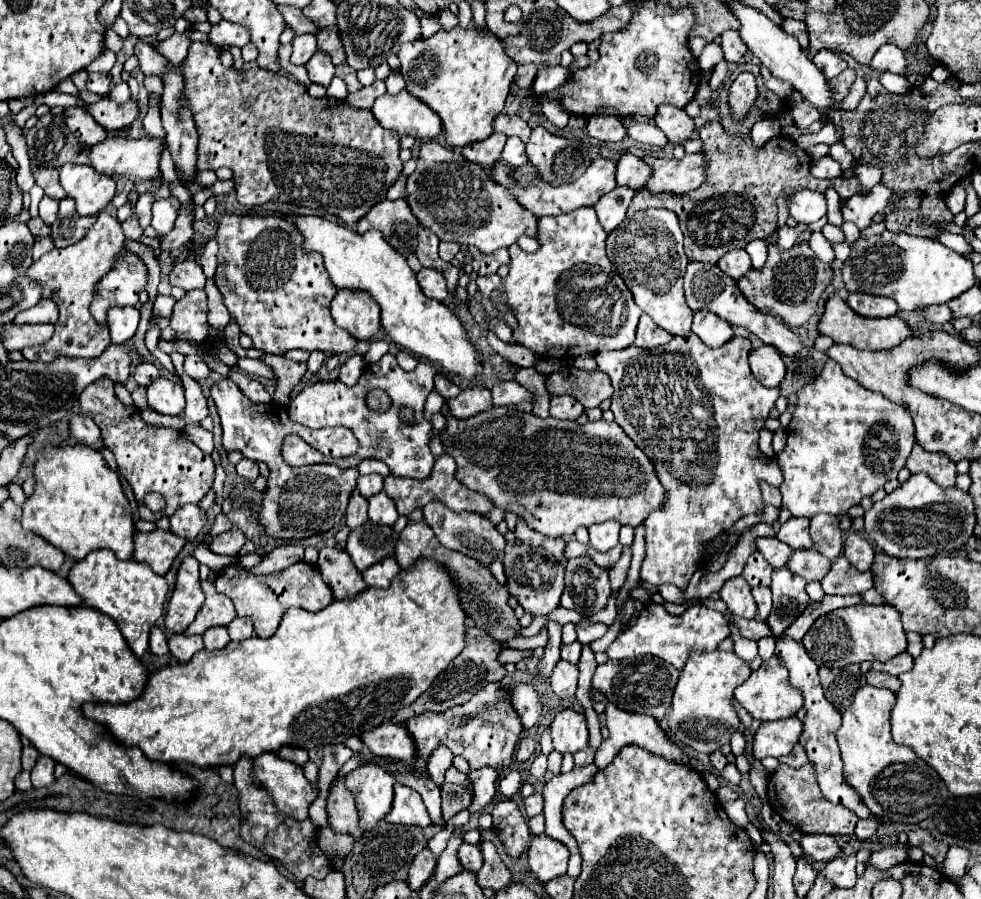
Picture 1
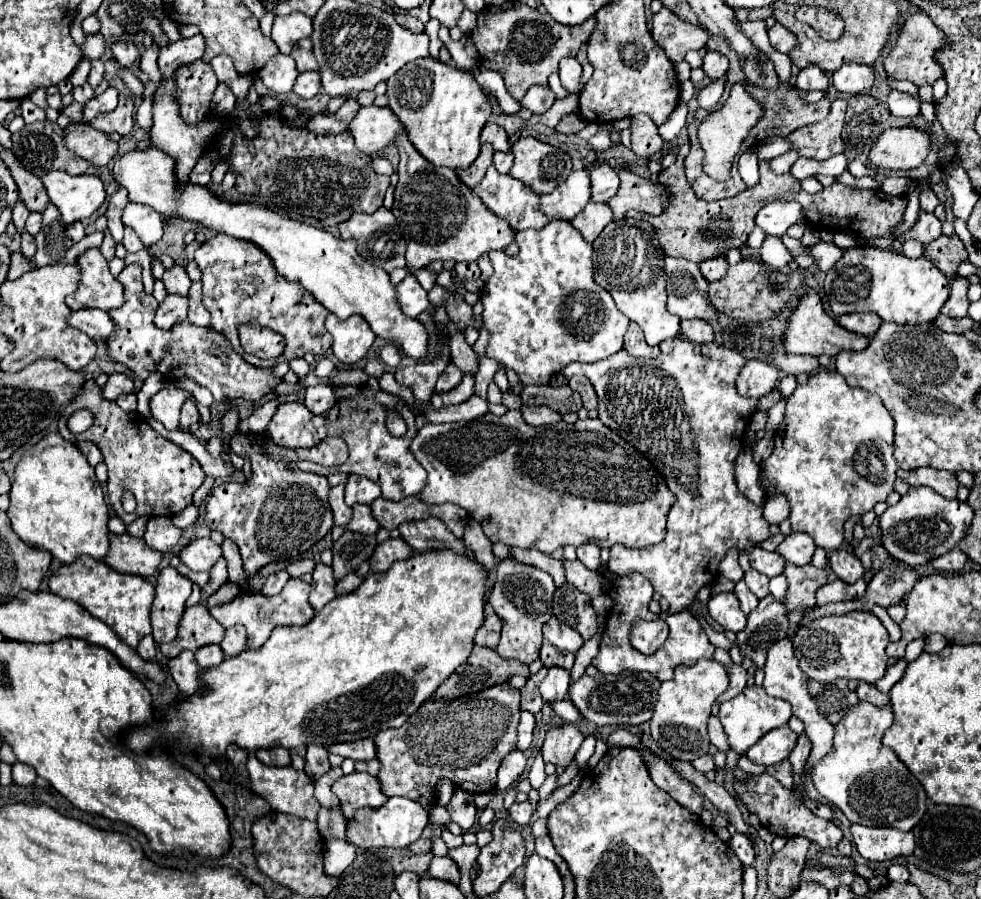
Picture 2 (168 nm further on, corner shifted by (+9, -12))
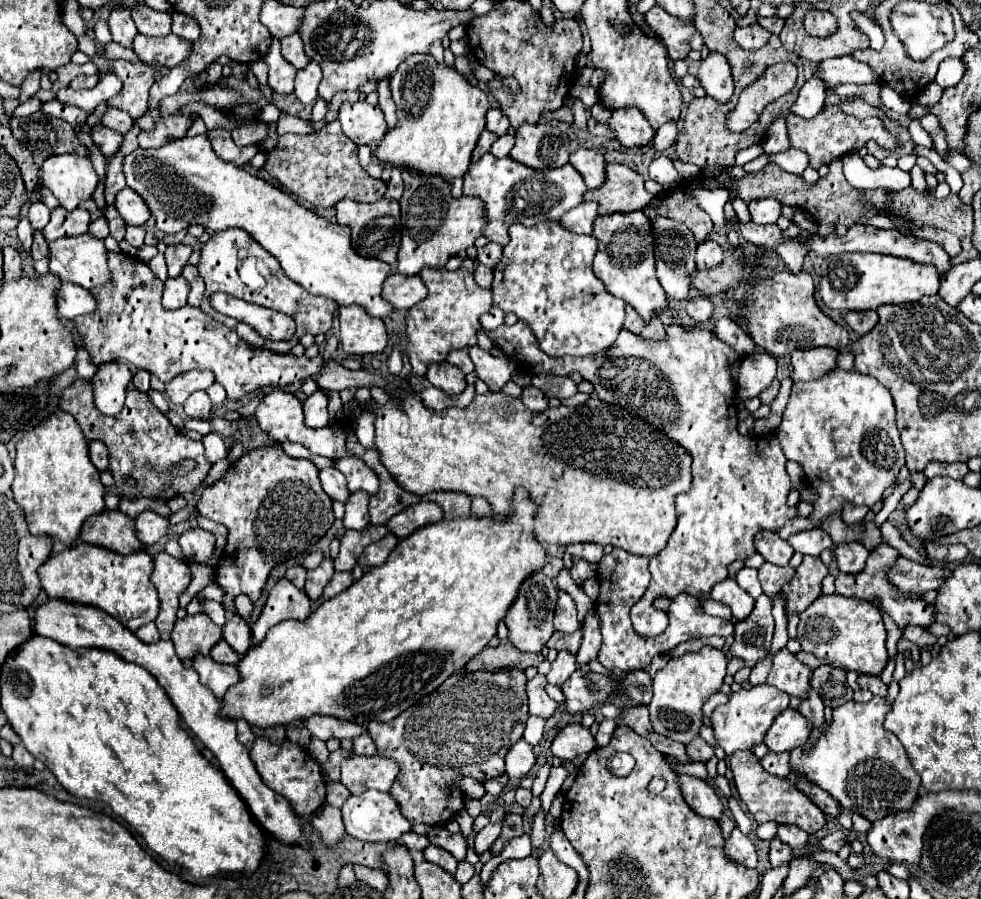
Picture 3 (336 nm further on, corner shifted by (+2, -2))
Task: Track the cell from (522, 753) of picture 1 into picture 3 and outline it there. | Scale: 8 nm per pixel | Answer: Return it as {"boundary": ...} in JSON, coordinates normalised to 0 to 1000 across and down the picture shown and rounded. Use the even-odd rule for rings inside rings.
{"boundary":[[[530,823],[526,825],[518,839],[516,839],[516,861],[520,868],[528,868],[528,865],[534,865],[540,854],[544,852],[546,843],[544,843],[544,836],[542,836],[542,830],[536,825],[536,823]]]}

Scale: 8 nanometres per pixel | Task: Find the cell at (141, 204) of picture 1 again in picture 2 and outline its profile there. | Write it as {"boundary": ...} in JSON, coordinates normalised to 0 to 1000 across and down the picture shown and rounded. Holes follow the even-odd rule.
{"boundary":[[[127,254],[127,263],[125,263],[125,274],[129,280],[142,280],[146,274],[146,269],[142,267],[142,263],[134,256],[134,254]]]}

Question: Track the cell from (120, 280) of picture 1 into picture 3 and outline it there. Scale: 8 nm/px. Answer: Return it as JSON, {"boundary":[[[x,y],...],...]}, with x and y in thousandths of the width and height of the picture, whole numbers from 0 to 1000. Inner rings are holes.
{"boundary":[[[94,260],[61,265],[61,267],[53,269],[51,271],[51,303],[59,305],[63,314],[80,316],[90,323],[114,314],[112,298],[110,298],[110,278],[106,274],[106,267],[96,265]]]}

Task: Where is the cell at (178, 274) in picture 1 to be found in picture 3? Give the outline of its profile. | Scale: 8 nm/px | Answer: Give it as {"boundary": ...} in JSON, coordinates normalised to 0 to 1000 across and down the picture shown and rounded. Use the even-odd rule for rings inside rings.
{"boundary":[[[179,271],[179,274],[171,274],[169,276],[169,294],[171,294],[171,307],[173,309],[179,309],[186,305],[186,298],[192,294],[194,289],[194,283],[196,283],[196,276],[194,274],[188,274],[188,271]]]}

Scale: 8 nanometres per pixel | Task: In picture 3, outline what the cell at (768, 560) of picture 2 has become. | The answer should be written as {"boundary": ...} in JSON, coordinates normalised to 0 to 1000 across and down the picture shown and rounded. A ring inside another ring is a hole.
{"boundary":[[[773,592],[771,598],[769,598],[769,605],[771,605],[771,612],[785,627],[801,630],[805,625],[807,616],[809,616],[807,607],[801,601],[793,598],[791,592]]]}

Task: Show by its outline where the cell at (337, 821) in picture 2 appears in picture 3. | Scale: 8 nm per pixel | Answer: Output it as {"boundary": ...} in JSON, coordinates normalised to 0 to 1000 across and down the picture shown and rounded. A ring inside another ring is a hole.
{"boundary":[[[334,870],[332,872],[332,881],[334,881],[334,888],[332,892],[340,899],[349,899],[349,894],[355,890],[357,881],[353,879],[353,874],[349,874],[347,870]]]}

